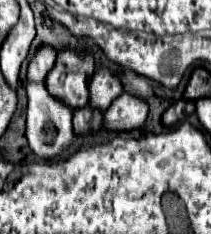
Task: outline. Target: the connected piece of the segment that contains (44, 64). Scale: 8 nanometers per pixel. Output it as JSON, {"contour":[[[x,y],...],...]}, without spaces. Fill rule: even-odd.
{"contour":[[[50,46],[38,48],[34,60],[28,66],[28,82],[44,82],[46,74],[54,68],[56,62],[56,50]]]}

